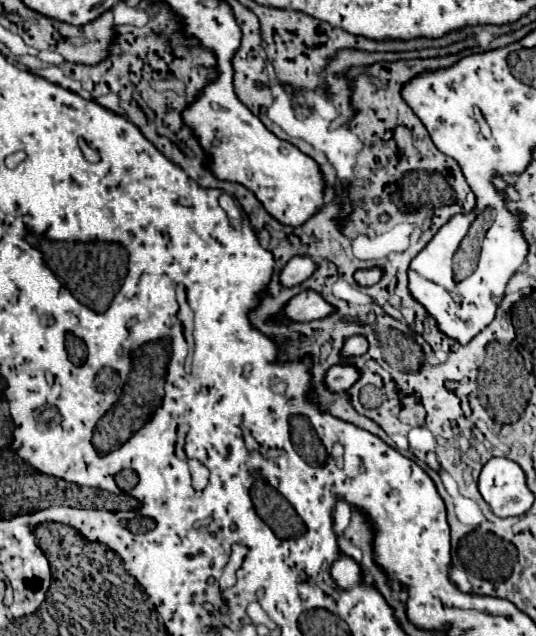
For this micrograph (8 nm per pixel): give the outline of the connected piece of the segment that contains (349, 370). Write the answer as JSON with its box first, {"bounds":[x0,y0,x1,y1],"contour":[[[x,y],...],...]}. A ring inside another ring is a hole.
{"bounds":[324,365,358,393],"contour":[[[334,365],[328,369],[326,377],[324,377],[324,385],[332,391],[332,393],[346,393],[358,379],[358,371],[356,367],[348,367],[348,365]]]}

